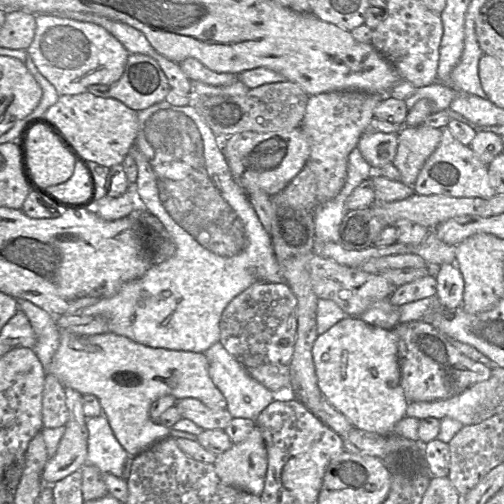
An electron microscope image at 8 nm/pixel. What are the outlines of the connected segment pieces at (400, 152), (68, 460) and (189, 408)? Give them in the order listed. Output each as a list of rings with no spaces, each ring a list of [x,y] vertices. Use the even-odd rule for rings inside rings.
[[[403,126],[398,133],[398,147],[392,164],[400,173],[400,181],[413,186],[428,158],[439,146],[441,129],[428,126]]]
[[[65,387],[64,390],[69,420],[56,454],[49,459],[42,473],[44,485],[53,485],[73,472],[81,470],[87,460],[88,429],[87,417],[83,412],[83,395],[70,387]]]
[[[183,398],[176,401],[182,418],[189,419],[204,430],[224,430],[233,419],[227,409],[211,409],[196,398]]]

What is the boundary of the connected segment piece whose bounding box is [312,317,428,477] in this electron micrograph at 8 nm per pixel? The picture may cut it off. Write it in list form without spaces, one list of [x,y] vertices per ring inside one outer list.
[[[348,317],[345,318],[335,325],[333,325],[330,329],[324,332],[321,335],[318,335],[317,339],[315,340],[312,348],[312,356],[313,362],[315,367],[315,373],[317,377],[318,386],[324,396],[324,398],[339,412],[341,412],[349,422],[356,428],[359,428],[363,431],[376,433],[378,435],[384,436],[386,438],[386,456],[390,453],[397,454],[398,456],[398,472],[402,474],[412,477],[418,473],[428,473],[427,466],[425,464],[423,458],[423,446],[418,441],[412,441],[406,438],[403,438],[399,435],[394,434],[393,429],[394,426],[406,416],[406,410],[408,401],[404,396],[404,391],[401,386],[401,371],[400,371],[400,364],[398,359],[398,340],[397,335],[395,332],[395,328],[392,330],[383,329],[380,327],[372,326],[364,321],[362,321],[358,317]]]

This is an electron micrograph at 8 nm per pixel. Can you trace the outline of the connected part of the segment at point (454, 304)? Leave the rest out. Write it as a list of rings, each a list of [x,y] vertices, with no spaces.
[[[442,264],[435,268],[435,296],[440,304],[449,310],[460,307],[463,301],[464,281],[459,269],[455,264]]]

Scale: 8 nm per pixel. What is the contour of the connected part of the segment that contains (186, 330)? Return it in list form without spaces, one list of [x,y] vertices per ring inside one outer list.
[[[163,100],[159,103],[156,103],[154,105],[148,107],[147,109],[137,111],[137,115],[138,115],[138,132],[137,132],[135,142],[132,145],[131,150],[130,150],[130,155],[132,155],[132,157],[134,158],[135,162],[137,164],[137,167],[138,167],[138,175],[137,175],[137,180],[135,182],[135,187],[136,187],[139,197],[141,198],[141,200],[144,203],[144,208],[147,209],[147,211],[150,212],[151,214],[155,215],[163,224],[168,237],[170,238],[170,240],[173,243],[174,253],[172,256],[170,256],[169,258],[167,258],[166,260],[164,260],[160,263],[153,263],[153,265],[148,269],[148,271],[142,277],[126,283],[125,285],[123,285],[121,287],[121,289],[115,295],[108,297],[108,298],[100,299],[97,303],[95,303],[93,305],[82,308],[73,314],[66,314],[66,315],[76,315],[79,317],[84,317],[84,316],[103,317],[106,319],[106,321],[108,323],[108,332],[111,332],[111,333],[114,333],[117,335],[121,335],[121,336],[125,336],[127,338],[131,339],[132,341],[146,345],[148,347],[204,353],[204,351],[206,351],[214,343],[220,341],[219,325],[220,325],[221,315],[222,315],[224,309],[226,308],[226,306],[235,296],[237,296],[238,294],[243,292],[246,288],[248,288],[250,285],[252,285],[255,282],[284,283],[285,281],[283,281],[282,272],[281,272],[279,263],[277,262],[276,257],[275,257],[270,234],[268,233],[268,231],[265,230],[265,228],[261,224],[260,219],[259,219],[256,211],[254,210],[252,204],[250,203],[246,192],[234,180],[234,178],[231,174],[230,168],[228,166],[228,163],[226,161],[226,158],[224,157],[222,149],[221,149],[221,140],[212,132],[212,130],[209,128],[209,126],[206,124],[206,122],[202,119],[202,117],[200,116],[200,114],[196,110],[196,108],[193,106],[190,106],[190,105],[174,106],[174,105],[171,105],[170,103],[168,103],[167,101]]]

